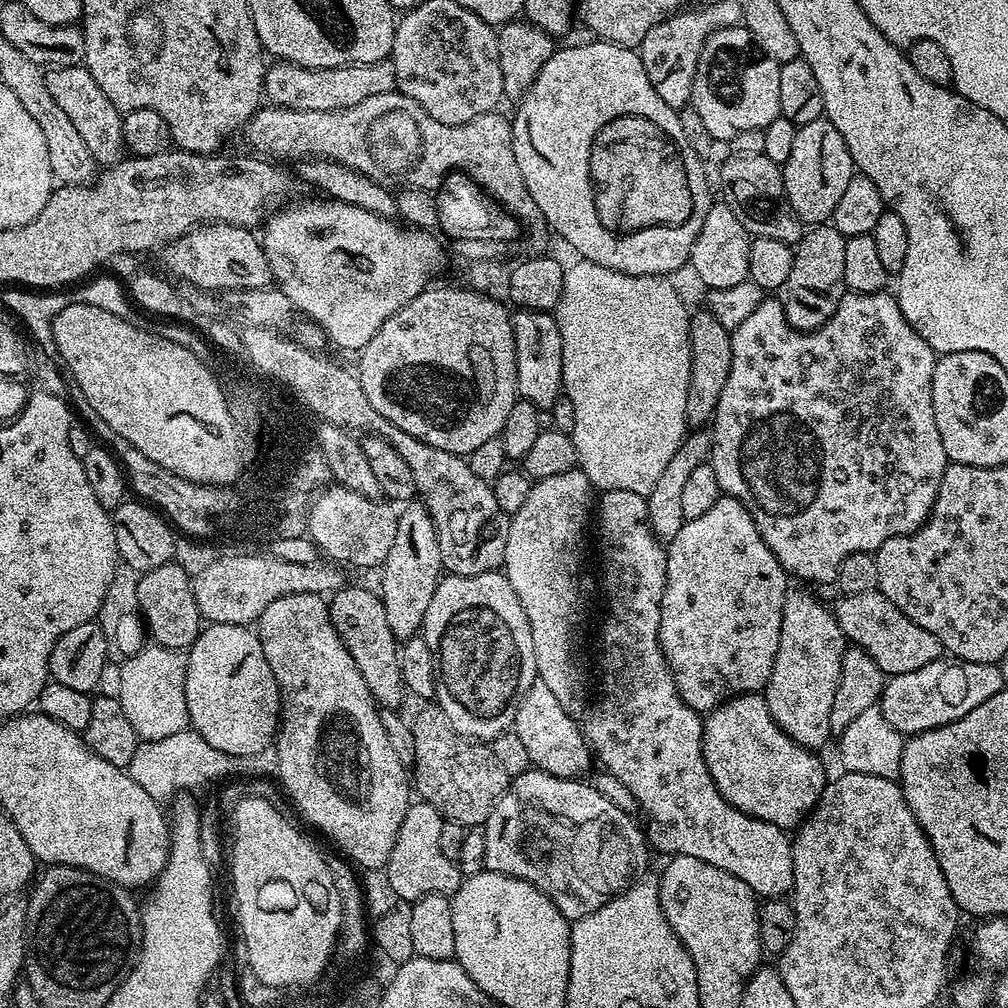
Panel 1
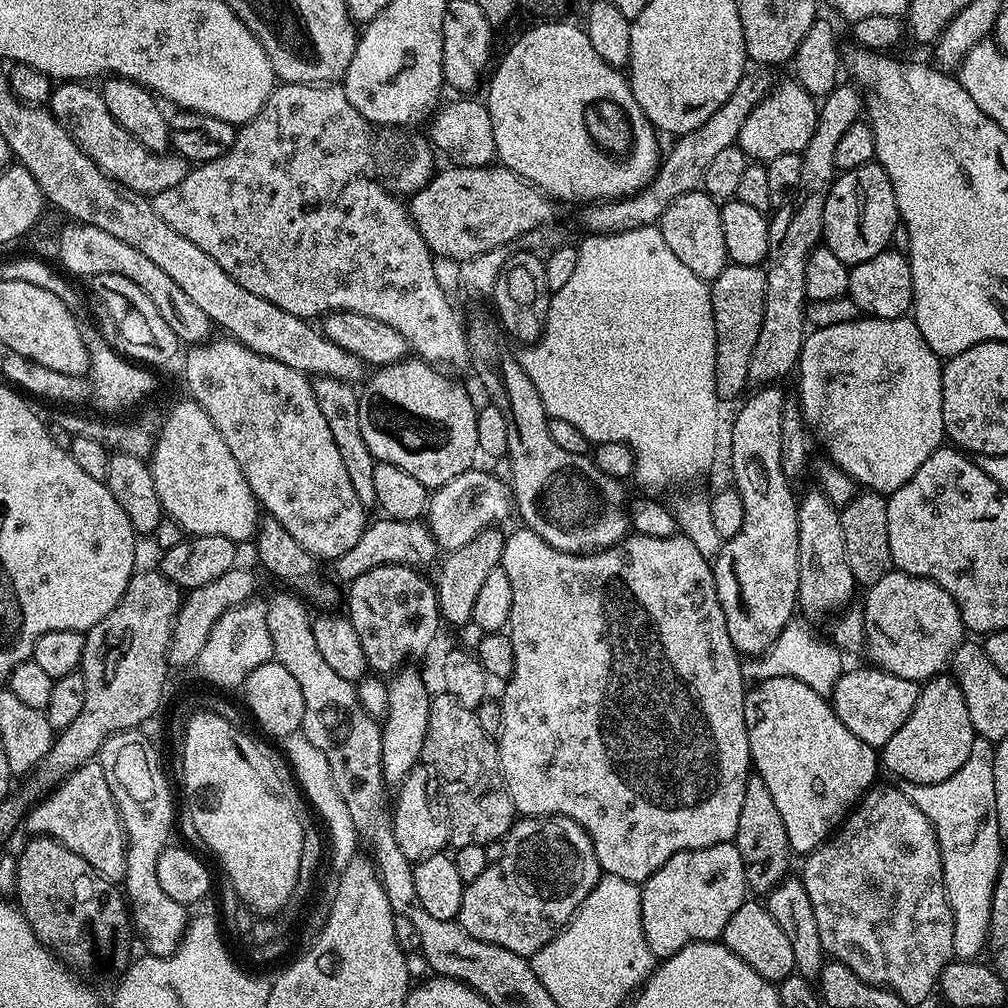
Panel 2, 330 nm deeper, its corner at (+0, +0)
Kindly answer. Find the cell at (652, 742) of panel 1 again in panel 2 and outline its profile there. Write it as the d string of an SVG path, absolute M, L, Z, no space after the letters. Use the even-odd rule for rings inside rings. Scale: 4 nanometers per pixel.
M517 528L517 532L509 531L505 535L500 559L514 594L506 629L514 646L514 670L503 685L504 696L499 697L502 730L498 737L500 769L517 813L521 817L565 816L578 822L592 840L601 873L626 878L631 884L649 880L674 854L735 841L742 798L746 798L746 782L752 768L744 721L746 677L726 630L709 557L703 556L698 546L683 534L666 538L628 534L610 548L577 554L550 546L550 542L534 534L530 528Z

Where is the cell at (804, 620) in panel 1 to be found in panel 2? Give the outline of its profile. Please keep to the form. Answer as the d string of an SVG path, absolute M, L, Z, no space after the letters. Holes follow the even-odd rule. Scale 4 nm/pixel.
M813 490L798 500L800 525L798 526L798 588L796 598L799 611L832 612L849 603L852 591L858 588L855 578L846 566L846 550L842 542L840 513L823 492Z

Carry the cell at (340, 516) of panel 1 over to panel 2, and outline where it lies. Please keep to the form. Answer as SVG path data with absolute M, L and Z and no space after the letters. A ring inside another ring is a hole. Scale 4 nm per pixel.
M231 338L216 339L209 339L199 346L187 349L188 357L184 360L184 380L188 383L187 395L195 400L198 406L202 406L202 410L206 410L206 414L210 418L210 422L214 422L218 434L222 434L222 442L226 442L230 454L234 454L234 462L238 462L250 490L257 498L259 507L267 515L282 522L286 534L290 534L290 538L294 538L294 542L302 545L311 556L317 558L325 556L325 561L328 562L337 560L339 556L346 554L346 550L350 550L350 546L354 546L354 542L360 540L360 535L364 533L366 527L366 519L364 520L366 510L358 502L358 494L354 494L354 486L350 486L350 474L346 474L346 466L338 454L338 446L334 446L334 438L330 435L330 426L326 426L326 418L322 418L322 410L318 410L318 402L314 398L314 390L312 389L312 380L305 373L294 370L282 362L260 356L237 340Z

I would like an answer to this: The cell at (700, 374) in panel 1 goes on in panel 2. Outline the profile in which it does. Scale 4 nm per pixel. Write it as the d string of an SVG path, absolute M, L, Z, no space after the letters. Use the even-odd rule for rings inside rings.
M729 263L728 267L718 274L718 278L711 281L712 313L714 314L714 330L716 331L716 365L714 366L714 386L716 398L721 402L741 399L740 391L749 387L750 354L754 354L754 346L758 342L758 334L762 330L764 317L764 299L766 298L766 271L761 265L742 266Z

